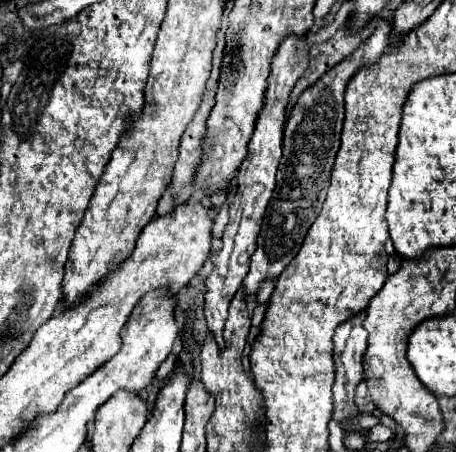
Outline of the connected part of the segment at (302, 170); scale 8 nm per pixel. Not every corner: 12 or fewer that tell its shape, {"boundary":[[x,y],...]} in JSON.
{"boundary":[[378,19],[292,107],[284,155],[244,279],[276,279],[320,213],[346,85],[388,51]]}

